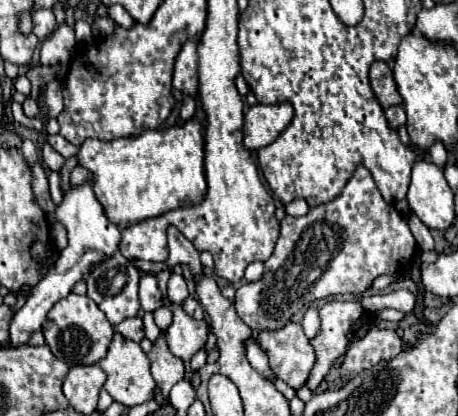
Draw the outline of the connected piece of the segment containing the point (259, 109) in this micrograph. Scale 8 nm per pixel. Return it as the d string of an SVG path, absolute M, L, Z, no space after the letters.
M281 103L281 105L255 105L249 107L245 113L245 137L243 145L249 151L257 151L261 147L271 145L291 123L291 105Z

